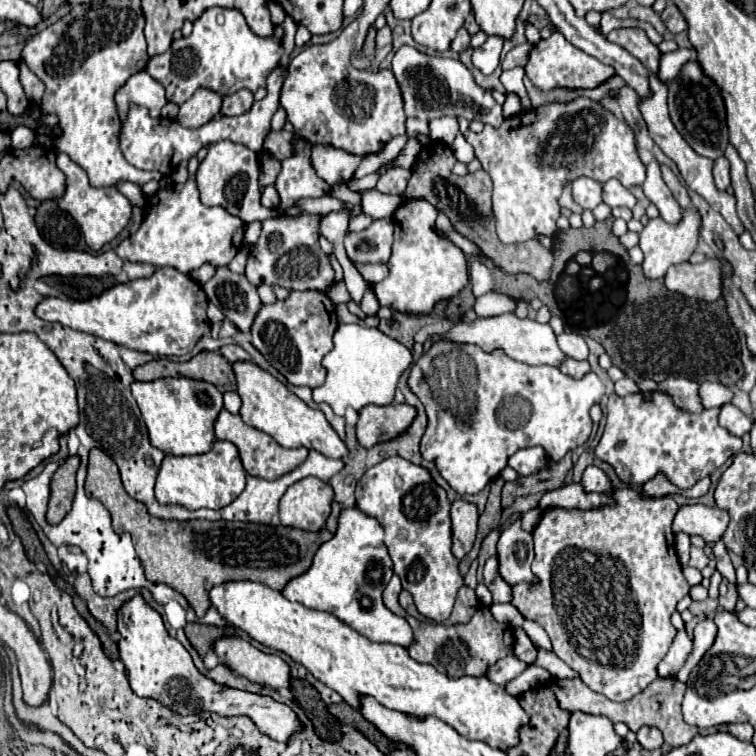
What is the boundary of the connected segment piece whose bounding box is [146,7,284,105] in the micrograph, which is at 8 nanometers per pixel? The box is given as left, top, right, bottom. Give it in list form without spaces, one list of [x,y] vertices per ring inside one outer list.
[[[208,9],[196,23],[190,37],[172,41],[170,49],[148,61],[146,71],[164,85],[168,101],[182,105],[198,87],[212,89],[218,95],[230,95],[238,89],[248,87],[252,93],[266,87],[266,77],[280,63],[284,29],[276,27],[272,37],[256,37],[244,21],[244,15],[236,9]]]

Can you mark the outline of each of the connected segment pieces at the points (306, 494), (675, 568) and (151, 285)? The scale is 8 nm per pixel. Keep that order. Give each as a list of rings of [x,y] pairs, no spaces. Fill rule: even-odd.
[[[306,477],[280,499],[280,521],[302,531],[320,531],[332,511],[332,487],[316,477]]]
[[[620,489],[614,491],[616,497],[616,505],[612,507],[602,507],[602,509],[592,509],[592,511],[580,511],[580,509],[548,509],[540,523],[534,529],[534,563],[532,563],[532,571],[534,575],[540,577],[538,585],[526,585],[526,583],[518,583],[512,587],[512,605],[530,621],[536,621],[540,627],[544,627],[544,631],[548,633],[552,645],[554,645],[554,653],[572,669],[576,669],[580,673],[580,679],[594,691],[606,695],[612,701],[628,701],[632,699],[636,693],[644,691],[654,679],[658,679],[658,663],[664,659],[668,647],[672,645],[674,637],[676,637],[676,629],[670,623],[670,615],[676,609],[676,603],[690,591],[688,581],[682,575],[682,567],[678,563],[676,557],[676,547],[674,547],[674,533],[672,533],[672,517],[676,515],[676,501],[672,497],[660,497],[660,499],[652,499],[652,497],[642,497],[638,493],[638,489]]]
[[[160,267],[152,277],[120,283],[88,301],[46,297],[38,305],[36,315],[44,321],[56,321],[154,357],[180,357],[192,351],[198,339],[210,331],[206,305],[206,293],[196,281],[172,267]]]

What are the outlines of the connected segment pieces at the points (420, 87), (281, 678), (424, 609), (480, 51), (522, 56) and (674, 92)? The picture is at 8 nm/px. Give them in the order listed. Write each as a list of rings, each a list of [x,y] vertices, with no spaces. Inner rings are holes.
[[[400,47],[394,53],[392,59],[392,71],[398,79],[398,85],[402,89],[402,97],[404,97],[404,109],[406,109],[406,133],[410,135],[410,141],[406,143],[406,147],[400,151],[396,163],[398,167],[404,169],[412,169],[416,163],[416,157],[422,149],[422,145],[414,139],[414,135],[418,133],[426,133],[428,135],[428,123],[430,119],[442,117],[442,115],[464,115],[466,119],[480,119],[492,127],[500,127],[500,123],[504,121],[502,117],[502,105],[498,105],[492,97],[490,91],[478,87],[472,79],[472,73],[458,61],[458,59],[448,59],[448,57],[432,57],[432,55],[424,55],[420,51],[416,51],[414,47]]]
[[[240,637],[218,639],[214,651],[224,665],[248,681],[272,689],[290,689],[290,667],[278,655],[264,653]]]
[[[390,457],[368,469],[358,481],[356,507],[364,515],[374,515],[384,527],[384,543],[394,561],[394,573],[402,579],[402,587],[412,593],[418,611],[436,623],[446,621],[456,593],[464,585],[458,559],[452,553],[450,501],[446,491],[424,467],[402,457]]]
[[[488,37],[488,41],[482,47],[474,49],[472,55],[474,67],[478,67],[484,75],[490,75],[500,63],[502,45],[504,45],[504,37]]]
[[[530,43],[514,47],[510,51],[510,67],[516,67],[518,63],[526,63],[528,61],[528,53],[530,53]]]
[[[696,59],[688,61],[680,73],[668,85],[668,111],[678,133],[688,141],[688,145],[702,157],[716,159],[724,155],[728,145],[728,127],[726,127],[726,109],[718,85],[704,75]]]

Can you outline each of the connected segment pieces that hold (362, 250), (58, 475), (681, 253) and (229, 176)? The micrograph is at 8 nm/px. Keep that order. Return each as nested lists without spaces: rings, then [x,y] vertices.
[[[378,219],[378,221],[372,221],[372,225],[362,231],[350,231],[344,237],[344,247],[348,257],[354,263],[386,263],[392,251],[392,231],[394,231],[392,219]]]
[[[68,457],[64,465],[54,473],[50,483],[50,503],[48,503],[48,523],[58,525],[72,507],[76,493],[76,471],[80,467],[80,457]]]
[[[696,207],[684,209],[682,211],[682,219],[676,225],[666,223],[662,217],[650,219],[648,225],[640,233],[640,249],[644,251],[644,263],[642,263],[644,275],[648,279],[658,279],[658,277],[666,275],[670,265],[686,263],[690,259],[690,255],[694,253],[696,245],[698,245],[700,227],[702,227],[702,219],[700,219],[700,213],[698,213]]]
[[[218,141],[208,147],[206,159],[200,163],[196,173],[196,183],[200,189],[200,201],[204,205],[220,205],[228,213],[238,215],[244,223],[252,223],[256,219],[274,217],[274,211],[264,209],[258,197],[258,159],[248,147],[232,141]]]

